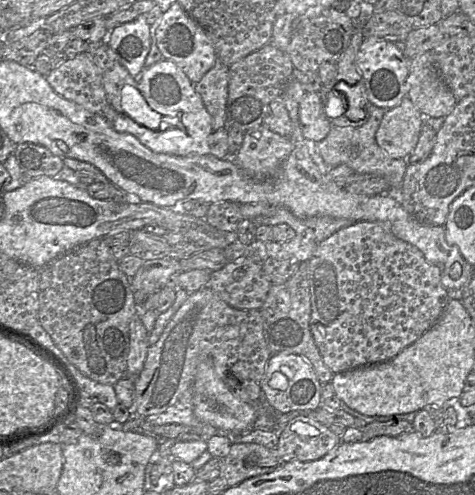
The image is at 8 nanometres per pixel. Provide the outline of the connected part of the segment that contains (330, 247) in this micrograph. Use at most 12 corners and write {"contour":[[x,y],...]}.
{"contour":[[390,224],[309,260],[310,330],[344,372],[393,358],[449,301]]}

